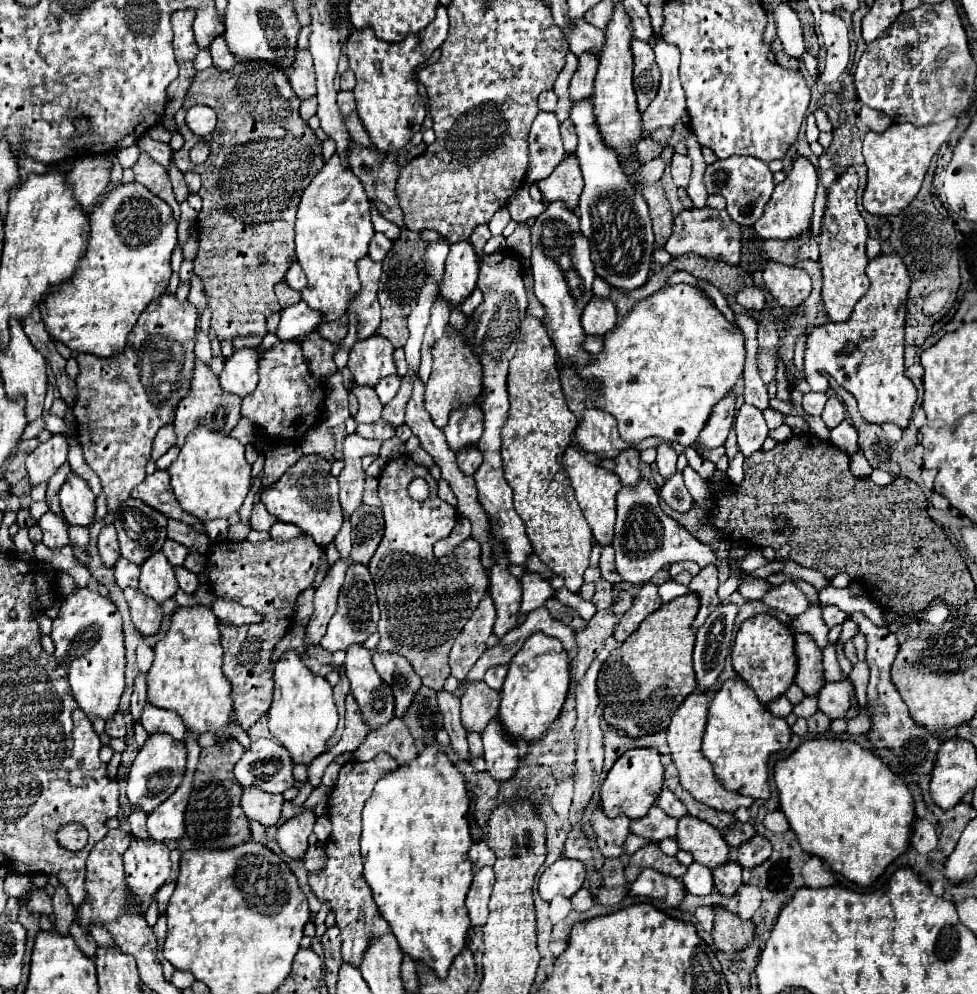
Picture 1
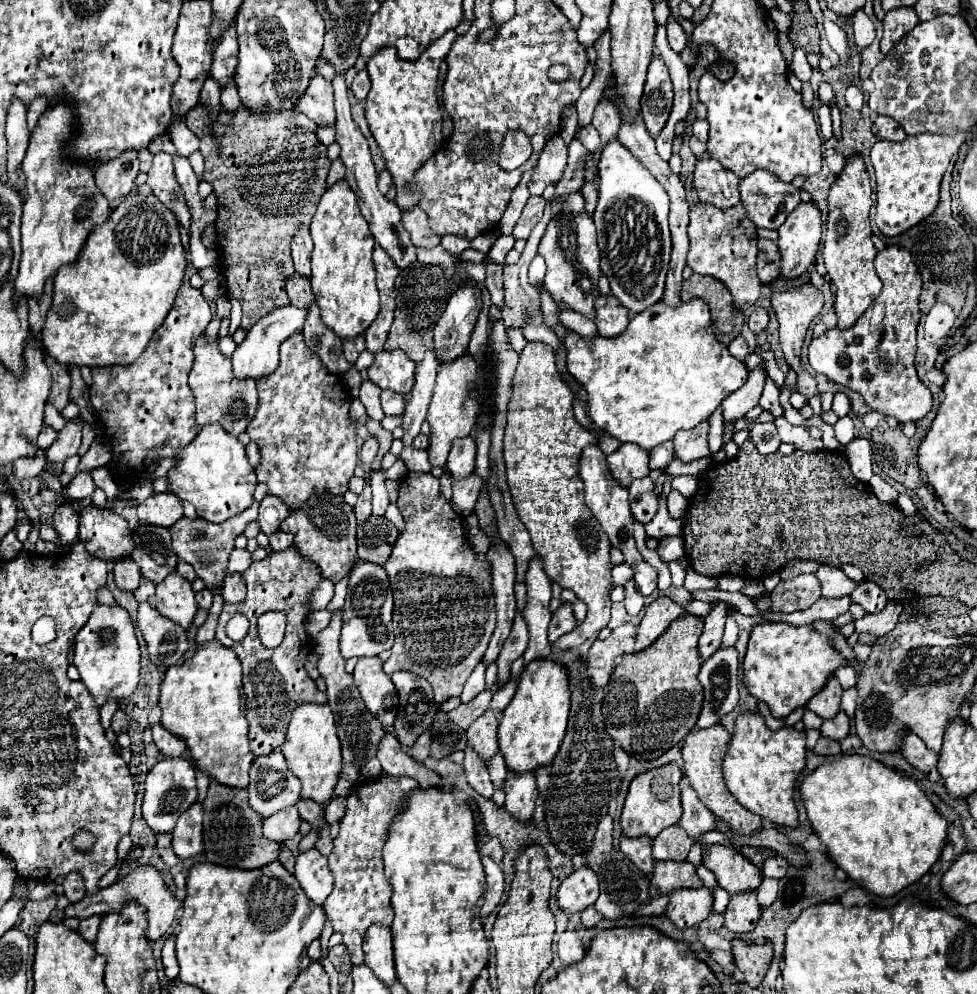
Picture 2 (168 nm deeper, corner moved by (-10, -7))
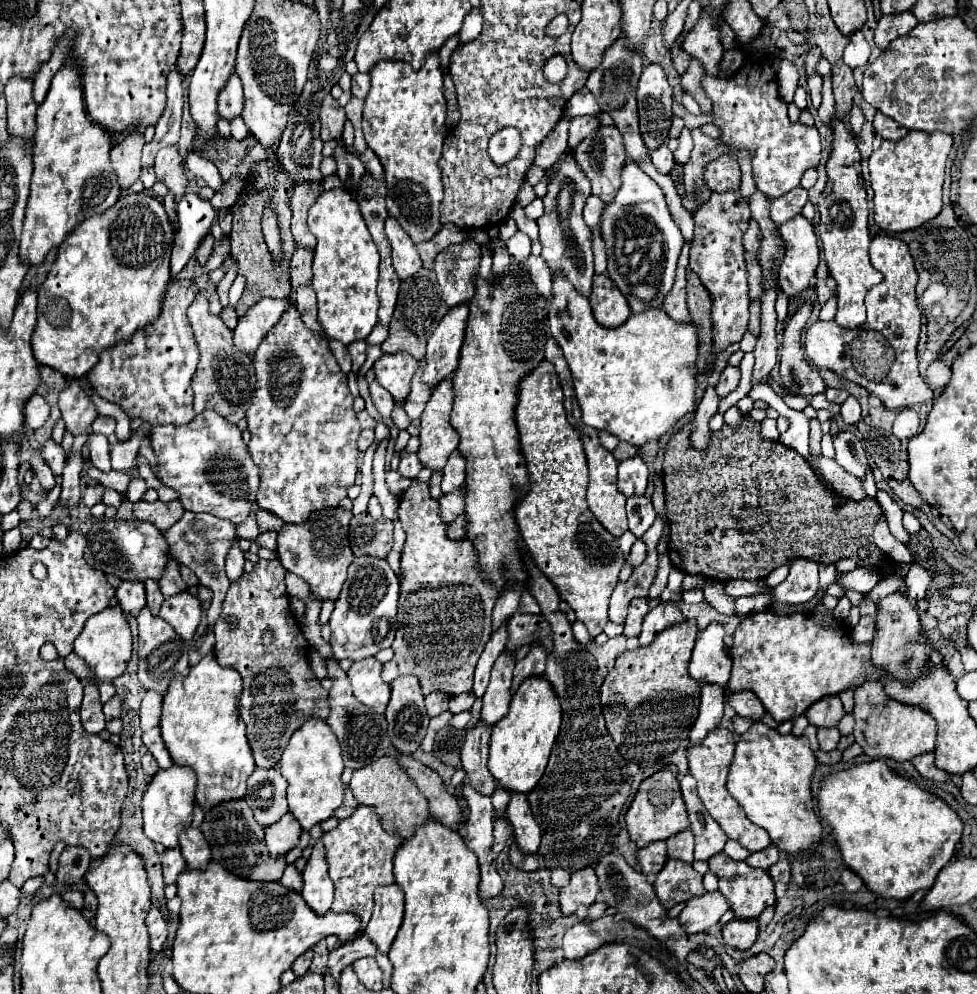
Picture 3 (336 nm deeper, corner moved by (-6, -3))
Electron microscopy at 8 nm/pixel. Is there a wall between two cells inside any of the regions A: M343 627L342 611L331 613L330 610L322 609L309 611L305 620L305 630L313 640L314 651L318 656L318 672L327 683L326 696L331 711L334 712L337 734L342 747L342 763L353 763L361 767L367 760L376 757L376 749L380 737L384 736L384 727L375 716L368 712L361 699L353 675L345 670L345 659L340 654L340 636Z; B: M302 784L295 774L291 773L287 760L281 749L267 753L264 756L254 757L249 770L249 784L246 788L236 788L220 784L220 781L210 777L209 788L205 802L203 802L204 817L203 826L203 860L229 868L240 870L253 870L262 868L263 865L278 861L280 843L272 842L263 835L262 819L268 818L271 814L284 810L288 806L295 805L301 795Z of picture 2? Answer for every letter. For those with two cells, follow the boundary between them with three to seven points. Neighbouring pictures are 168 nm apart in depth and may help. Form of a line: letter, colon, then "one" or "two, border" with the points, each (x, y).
A: two, border (332, 613), (328, 623), (313, 640)
B: two, border (246, 788), (247, 801), (261, 819)

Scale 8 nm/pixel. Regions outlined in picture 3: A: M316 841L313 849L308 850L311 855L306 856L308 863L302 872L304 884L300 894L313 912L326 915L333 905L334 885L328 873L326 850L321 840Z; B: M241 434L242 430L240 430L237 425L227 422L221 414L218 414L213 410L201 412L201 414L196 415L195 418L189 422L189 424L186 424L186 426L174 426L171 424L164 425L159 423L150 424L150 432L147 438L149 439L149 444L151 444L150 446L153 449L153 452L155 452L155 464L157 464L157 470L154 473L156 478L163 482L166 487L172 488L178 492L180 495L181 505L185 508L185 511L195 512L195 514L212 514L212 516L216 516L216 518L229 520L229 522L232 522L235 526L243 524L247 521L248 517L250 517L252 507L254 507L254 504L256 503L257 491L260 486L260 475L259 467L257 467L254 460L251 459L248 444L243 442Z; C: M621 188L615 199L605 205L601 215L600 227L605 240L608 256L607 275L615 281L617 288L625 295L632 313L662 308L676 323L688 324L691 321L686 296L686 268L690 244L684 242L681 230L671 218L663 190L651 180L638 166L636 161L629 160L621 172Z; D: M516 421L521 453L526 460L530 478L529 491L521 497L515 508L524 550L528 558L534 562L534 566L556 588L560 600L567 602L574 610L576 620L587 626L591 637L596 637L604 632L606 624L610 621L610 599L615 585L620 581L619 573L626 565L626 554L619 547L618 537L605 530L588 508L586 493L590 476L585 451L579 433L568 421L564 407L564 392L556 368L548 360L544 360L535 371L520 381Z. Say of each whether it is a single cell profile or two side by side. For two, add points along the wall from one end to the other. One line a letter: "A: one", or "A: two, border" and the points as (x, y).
A: one
B: one
C: two, border (684, 242), (677, 258), (672, 286), (664, 297), (661, 307)
D: one

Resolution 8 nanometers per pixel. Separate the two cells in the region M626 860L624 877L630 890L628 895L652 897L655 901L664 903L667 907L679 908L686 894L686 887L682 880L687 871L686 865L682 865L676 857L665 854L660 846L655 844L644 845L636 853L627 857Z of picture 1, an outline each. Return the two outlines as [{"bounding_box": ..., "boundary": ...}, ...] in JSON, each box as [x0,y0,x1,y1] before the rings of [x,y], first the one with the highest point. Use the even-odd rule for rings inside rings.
[{"bounding_box":[624,844,687,884],"boundary":[[[655,844],[644,845],[626,860],[624,877],[628,884],[634,883],[642,871],[647,868],[676,878],[683,878],[687,871],[686,865],[682,865],[676,857],[665,854],[660,846]]]},{"bounding_box":[628,868,686,908],"boundary":[[[647,868],[639,875],[634,883],[628,884],[630,896],[652,897],[667,907],[679,908],[686,894],[686,887],[682,878],[663,875],[651,868]]]}]

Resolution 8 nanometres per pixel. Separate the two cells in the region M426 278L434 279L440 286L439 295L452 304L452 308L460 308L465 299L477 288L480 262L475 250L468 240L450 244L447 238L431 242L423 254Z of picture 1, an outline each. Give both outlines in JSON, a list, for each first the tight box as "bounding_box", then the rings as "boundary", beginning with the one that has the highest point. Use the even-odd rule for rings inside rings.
[{"bounding_box":[423,238,449,285],"boundary":[[[442,238],[438,242],[431,242],[430,245],[426,246],[423,254],[426,278],[434,279],[438,285],[444,278],[445,260],[447,260],[449,251],[449,241],[447,241],[447,238]]]},{"bounding_box":[439,240,480,308],"boundary":[[[468,240],[450,244],[439,295],[460,308],[477,288],[480,262]]]}]

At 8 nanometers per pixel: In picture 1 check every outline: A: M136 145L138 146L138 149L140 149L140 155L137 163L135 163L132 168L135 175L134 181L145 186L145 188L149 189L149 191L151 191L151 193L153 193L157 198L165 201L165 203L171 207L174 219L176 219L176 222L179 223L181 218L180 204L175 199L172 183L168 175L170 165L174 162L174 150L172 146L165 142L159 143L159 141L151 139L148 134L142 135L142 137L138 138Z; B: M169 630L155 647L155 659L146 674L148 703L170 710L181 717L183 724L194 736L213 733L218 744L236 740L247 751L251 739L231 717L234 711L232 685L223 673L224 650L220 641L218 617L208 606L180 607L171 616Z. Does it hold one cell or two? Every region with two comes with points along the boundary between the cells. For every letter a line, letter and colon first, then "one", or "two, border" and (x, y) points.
A: two, border (140, 152), (145, 151), (159, 164), (168, 169)
B: one

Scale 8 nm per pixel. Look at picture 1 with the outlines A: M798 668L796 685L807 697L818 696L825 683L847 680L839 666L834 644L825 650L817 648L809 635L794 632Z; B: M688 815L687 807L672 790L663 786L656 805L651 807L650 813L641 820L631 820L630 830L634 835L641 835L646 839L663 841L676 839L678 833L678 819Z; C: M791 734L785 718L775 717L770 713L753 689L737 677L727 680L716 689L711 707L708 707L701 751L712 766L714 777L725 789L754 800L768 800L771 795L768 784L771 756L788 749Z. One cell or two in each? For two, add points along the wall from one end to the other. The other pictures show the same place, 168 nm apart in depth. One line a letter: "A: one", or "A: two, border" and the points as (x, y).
A: two, border (822, 650), (821, 661), (823, 665), (823, 680), (825, 682)
B: two, border (656, 803), (666, 814), (677, 820)
C: one

